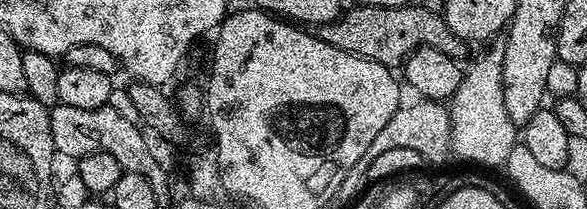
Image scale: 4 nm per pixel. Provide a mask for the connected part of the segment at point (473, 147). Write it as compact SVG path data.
M495 44L492 50L487 50L475 63L466 67L461 88L457 88L455 95L449 99L449 113L451 116L451 148L450 153L464 158L467 162L476 162L476 167L502 167L509 156L510 149L517 143L517 128L513 120L509 120L509 112L505 112L505 96L503 95L503 81L501 68L503 67L503 47Z

